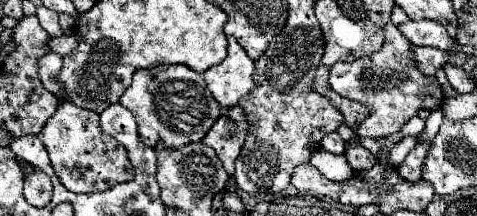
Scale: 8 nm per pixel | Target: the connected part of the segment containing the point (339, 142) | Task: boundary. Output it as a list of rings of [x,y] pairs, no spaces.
[[[332,132],[332,134],[326,134],[322,138],[322,148],[332,152],[332,154],[344,154],[344,140],[340,138],[338,132]]]

